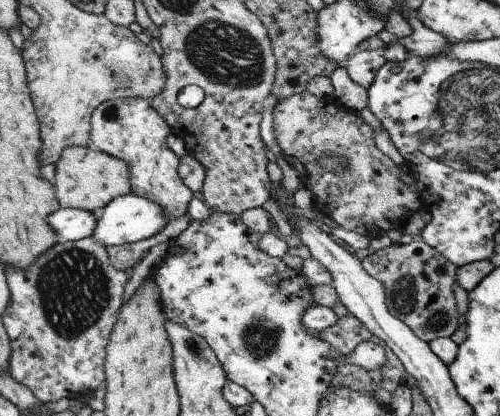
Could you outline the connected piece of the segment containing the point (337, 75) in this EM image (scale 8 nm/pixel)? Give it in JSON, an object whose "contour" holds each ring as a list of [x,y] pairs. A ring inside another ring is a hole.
{"contour":[[[344,66],[337,67],[330,76],[334,88],[333,97],[343,106],[358,113],[368,106],[368,91],[351,80]]]}

